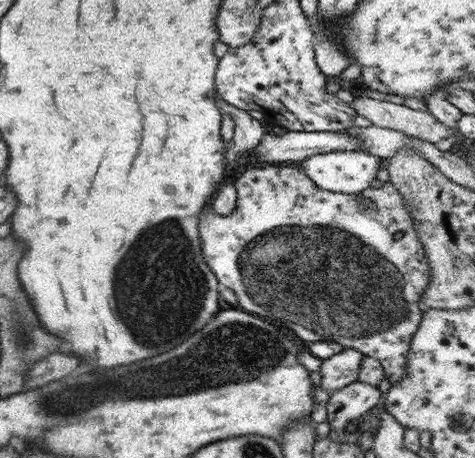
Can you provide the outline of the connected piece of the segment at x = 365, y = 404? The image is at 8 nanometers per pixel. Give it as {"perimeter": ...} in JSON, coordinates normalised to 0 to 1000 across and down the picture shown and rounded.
{"perimeter":[[[756,830],[701,856],[688,871],[686,919],[699,945],[718,943],[726,928],[789,886],[802,856],[796,843],[777,843]]]}

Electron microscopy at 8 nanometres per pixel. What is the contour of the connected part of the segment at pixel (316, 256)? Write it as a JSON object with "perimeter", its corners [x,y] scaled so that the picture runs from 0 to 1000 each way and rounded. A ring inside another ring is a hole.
{"perimeter":[[[592,354],[526,360],[491,389],[491,400],[497,410],[499,439],[497,454],[486,467],[463,472],[451,467],[446,459],[425,456],[417,487],[425,563],[438,590],[453,598],[463,629],[482,629],[493,638],[499,648],[497,668],[503,677],[541,686],[541,694],[566,694],[566,703],[608,703],[608,712],[617,712],[617,729],[625,729],[625,738],[638,738],[644,751],[693,740],[722,762],[752,764],[762,775],[787,782],[802,795],[806,823],[819,834],[819,841],[840,834],[853,821],[853,773],[863,764],[869,725],[878,721],[893,675],[884,659],[886,642],[891,642],[899,616],[905,614],[905,587],[899,561],[895,561],[895,544],[882,531],[867,474],[855,459],[840,417],[817,395],[806,400],[800,410],[768,410],[754,424],[693,419],[667,410],[629,360]],[[754,432],[777,437],[781,450],[762,450],[754,441]]]}

